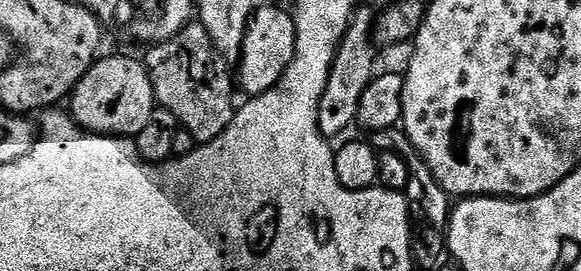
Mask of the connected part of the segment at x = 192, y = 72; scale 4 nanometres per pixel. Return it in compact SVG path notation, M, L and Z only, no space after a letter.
M191 22L172 38L153 45L149 51L144 56L144 63L149 69L155 101L161 107L172 110L179 125L188 129L199 144L210 144L216 137L222 136L236 111L236 80L231 65L227 64L216 46L212 46L208 30L204 30L200 23Z

